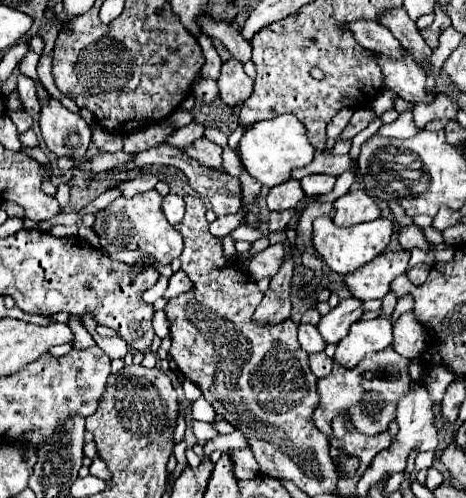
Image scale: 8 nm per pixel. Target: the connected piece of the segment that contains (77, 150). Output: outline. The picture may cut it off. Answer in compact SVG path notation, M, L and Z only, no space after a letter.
M50 97L46 103L40 103L38 123L46 147L56 157L84 159L86 147L78 141L78 125L86 125L86 121L78 113L68 111L60 101Z

